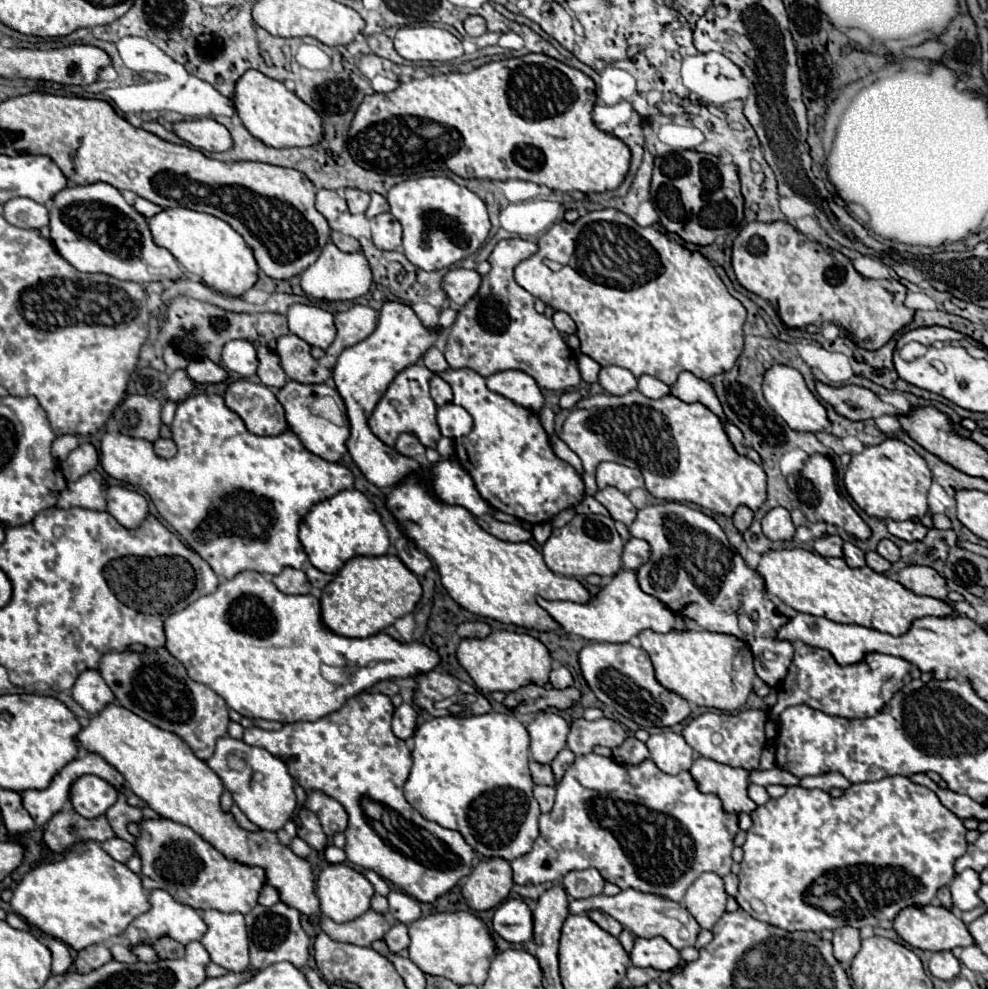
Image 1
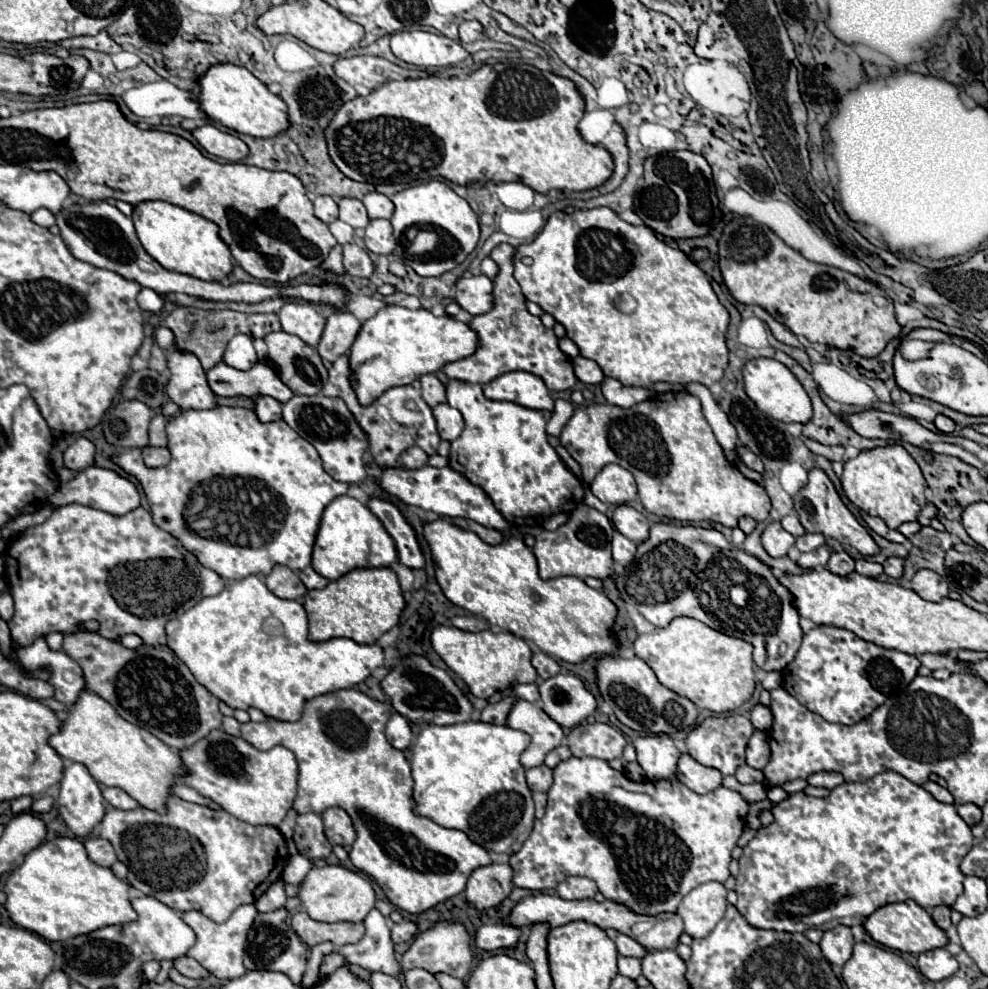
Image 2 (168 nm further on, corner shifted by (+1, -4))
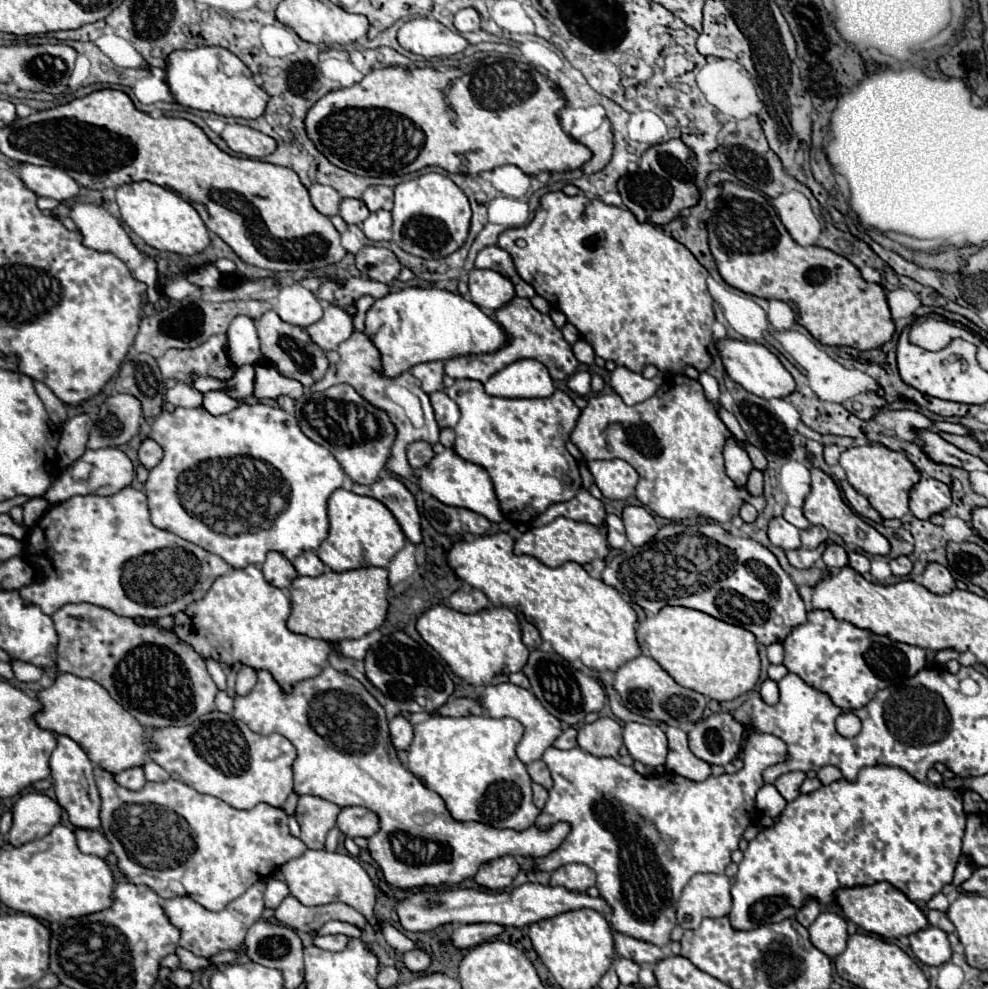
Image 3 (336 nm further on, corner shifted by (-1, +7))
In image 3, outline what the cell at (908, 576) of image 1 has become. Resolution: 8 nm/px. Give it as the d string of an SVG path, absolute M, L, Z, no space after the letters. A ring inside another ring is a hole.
M928 564L922 574L922 586L934 594L948 594L956 588L956 582L942 564Z

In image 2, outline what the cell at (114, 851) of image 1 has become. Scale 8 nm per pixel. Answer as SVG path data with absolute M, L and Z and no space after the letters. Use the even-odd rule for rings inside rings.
M90 837L90 839L86 839L84 841L84 847L86 847L86 851L88 851L88 857L94 861L94 863L98 863L98 865L102 865L102 867L112 867L114 863L116 863L116 853L114 853L114 847L112 847L112 843L108 843L106 839L102 839L102 837Z

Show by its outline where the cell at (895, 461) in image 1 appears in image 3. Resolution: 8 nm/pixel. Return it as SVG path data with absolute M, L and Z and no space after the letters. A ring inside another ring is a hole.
M880 444L856 446L840 454L840 466L844 468L846 480L852 484L852 488L858 494L866 496L866 500L870 500L870 506L882 518L904 518L910 512L908 492L920 480L920 474L904 452L894 452Z

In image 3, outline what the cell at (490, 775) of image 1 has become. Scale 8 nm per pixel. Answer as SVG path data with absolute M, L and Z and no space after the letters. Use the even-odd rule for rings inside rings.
M430 716L426 722L414 726L408 770L426 788L444 798L452 818L524 830L534 824L540 810L532 802L532 780L526 766L514 752L522 732L522 724L514 718Z

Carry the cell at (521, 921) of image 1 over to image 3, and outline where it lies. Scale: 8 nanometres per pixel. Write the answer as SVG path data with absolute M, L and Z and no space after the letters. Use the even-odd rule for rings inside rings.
M464 924L456 926L450 940L456 948L472 948L486 940L492 940L494 936L502 934L504 928L498 924Z

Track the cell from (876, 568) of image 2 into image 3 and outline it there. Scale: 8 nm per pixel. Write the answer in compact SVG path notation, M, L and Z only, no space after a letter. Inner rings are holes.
M850 552L848 554L848 564L858 574L868 574L868 570L870 570L870 560L864 554L860 554L860 552Z

